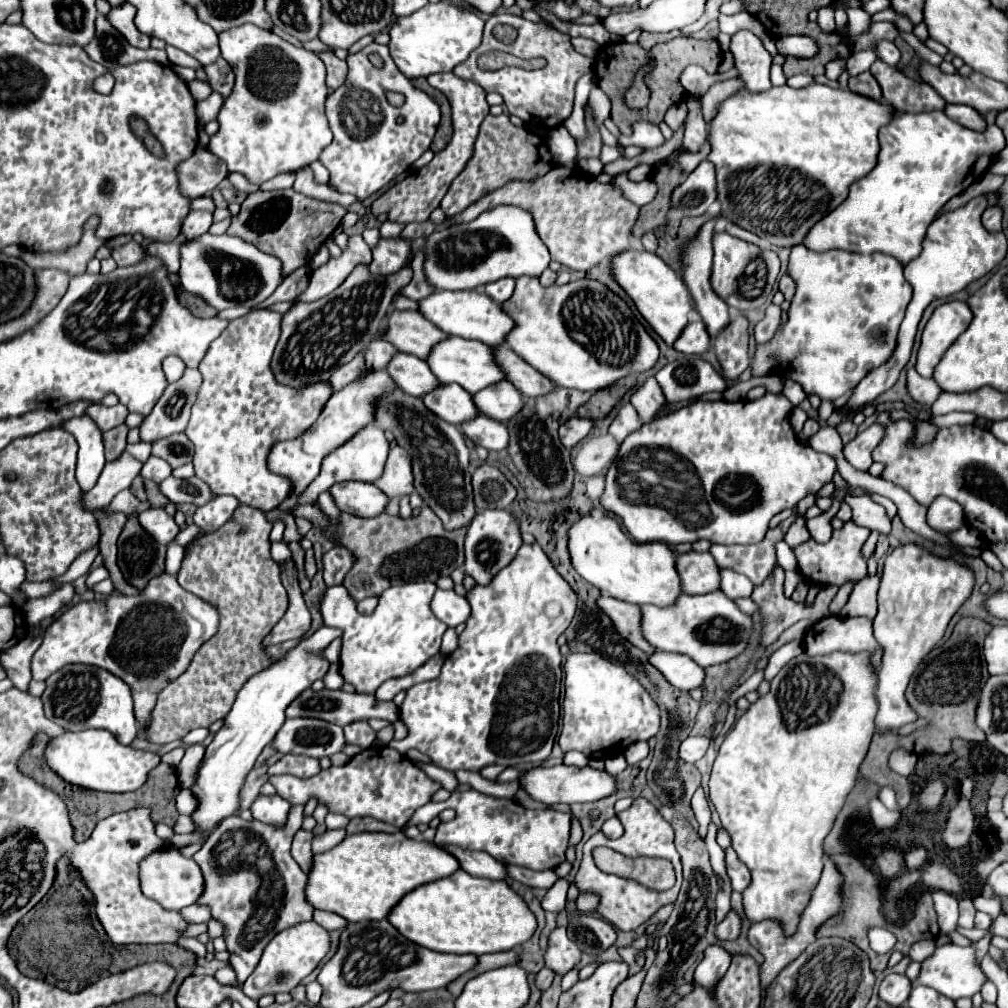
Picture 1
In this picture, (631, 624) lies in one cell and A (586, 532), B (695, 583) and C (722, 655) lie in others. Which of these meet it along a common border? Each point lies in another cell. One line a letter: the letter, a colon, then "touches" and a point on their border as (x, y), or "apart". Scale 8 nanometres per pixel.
A: touches (619, 599)
B: apart
C: touches (641, 630)

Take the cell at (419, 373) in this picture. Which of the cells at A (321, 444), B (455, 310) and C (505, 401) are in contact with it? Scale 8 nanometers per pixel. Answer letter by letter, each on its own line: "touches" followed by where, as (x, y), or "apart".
A: touches (390, 378)
B: apart
C: apart

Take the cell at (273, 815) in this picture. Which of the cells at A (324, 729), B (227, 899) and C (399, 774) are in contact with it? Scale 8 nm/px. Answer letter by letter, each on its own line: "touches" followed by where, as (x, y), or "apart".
A: apart
B: touches (274, 823)
C: touches (283, 798)

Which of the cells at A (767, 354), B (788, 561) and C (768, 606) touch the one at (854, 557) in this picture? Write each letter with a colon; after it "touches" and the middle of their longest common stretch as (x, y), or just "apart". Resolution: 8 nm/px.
A: apart
B: touches (795, 560)
C: touches (831, 586)

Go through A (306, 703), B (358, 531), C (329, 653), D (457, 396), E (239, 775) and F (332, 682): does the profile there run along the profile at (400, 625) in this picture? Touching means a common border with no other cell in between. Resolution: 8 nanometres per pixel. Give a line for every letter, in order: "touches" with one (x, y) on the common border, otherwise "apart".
A: touches (364, 693)
B: touches (407, 583)
C: touches (340, 650)
D: apart
E: touches (336, 627)
F: touches (340, 672)

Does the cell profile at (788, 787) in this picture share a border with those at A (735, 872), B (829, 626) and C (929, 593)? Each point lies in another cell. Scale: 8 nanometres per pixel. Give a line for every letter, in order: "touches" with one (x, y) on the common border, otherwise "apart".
A: touches (745, 865)
B: touches (829, 653)
C: touches (876, 700)

